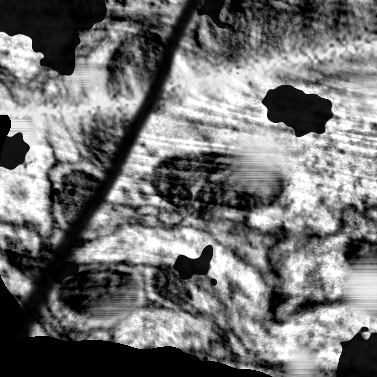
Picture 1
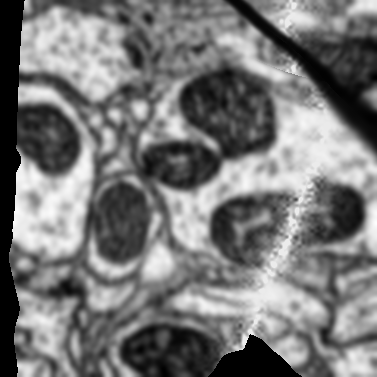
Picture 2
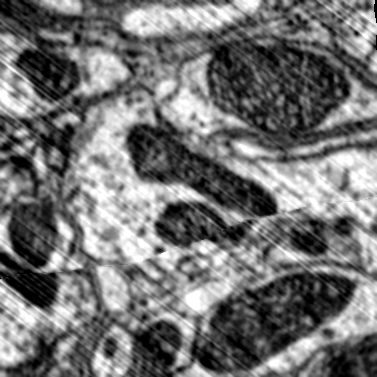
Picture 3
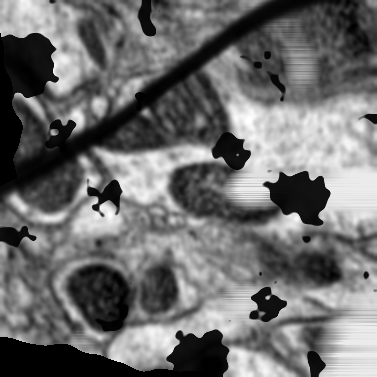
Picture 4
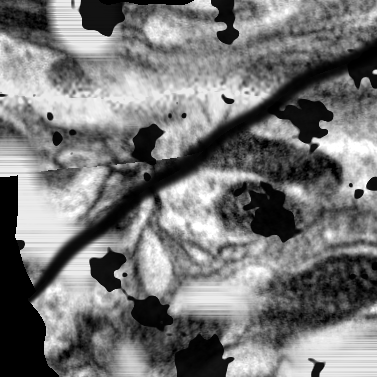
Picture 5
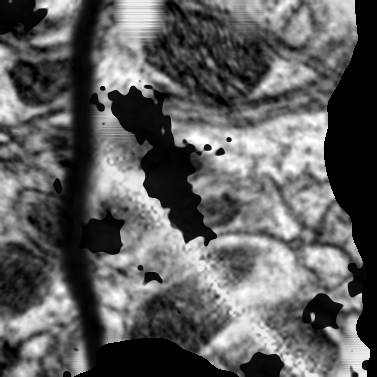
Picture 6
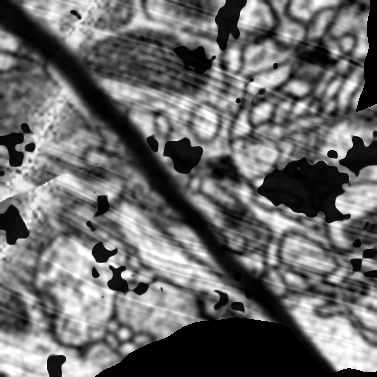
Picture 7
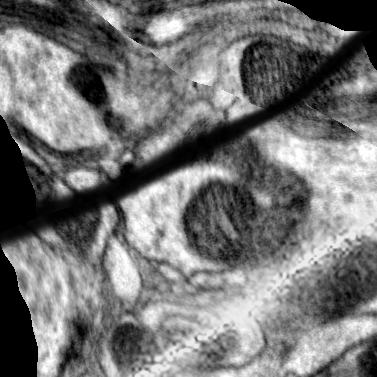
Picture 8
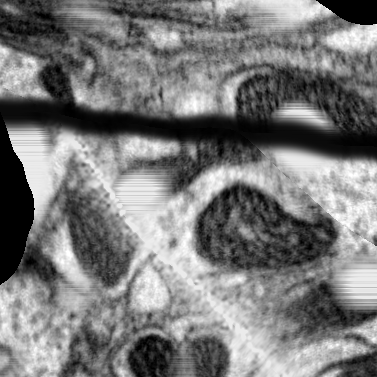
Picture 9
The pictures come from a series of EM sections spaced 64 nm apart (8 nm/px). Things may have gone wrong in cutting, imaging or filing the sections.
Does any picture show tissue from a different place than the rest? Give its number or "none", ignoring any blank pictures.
7

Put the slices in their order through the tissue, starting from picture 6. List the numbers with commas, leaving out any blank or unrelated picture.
6, 3, 5, 8, 9, 4, 2, 1

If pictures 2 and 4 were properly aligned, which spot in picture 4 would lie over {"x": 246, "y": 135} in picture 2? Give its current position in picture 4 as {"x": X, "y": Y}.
{"x": 191, "y": 119}

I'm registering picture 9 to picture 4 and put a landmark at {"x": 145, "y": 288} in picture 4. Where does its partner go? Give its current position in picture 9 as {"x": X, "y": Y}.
{"x": 197, "y": 359}

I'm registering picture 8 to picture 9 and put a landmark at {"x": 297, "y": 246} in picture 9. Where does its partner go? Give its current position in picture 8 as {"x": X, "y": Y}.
{"x": 276, "y": 236}

